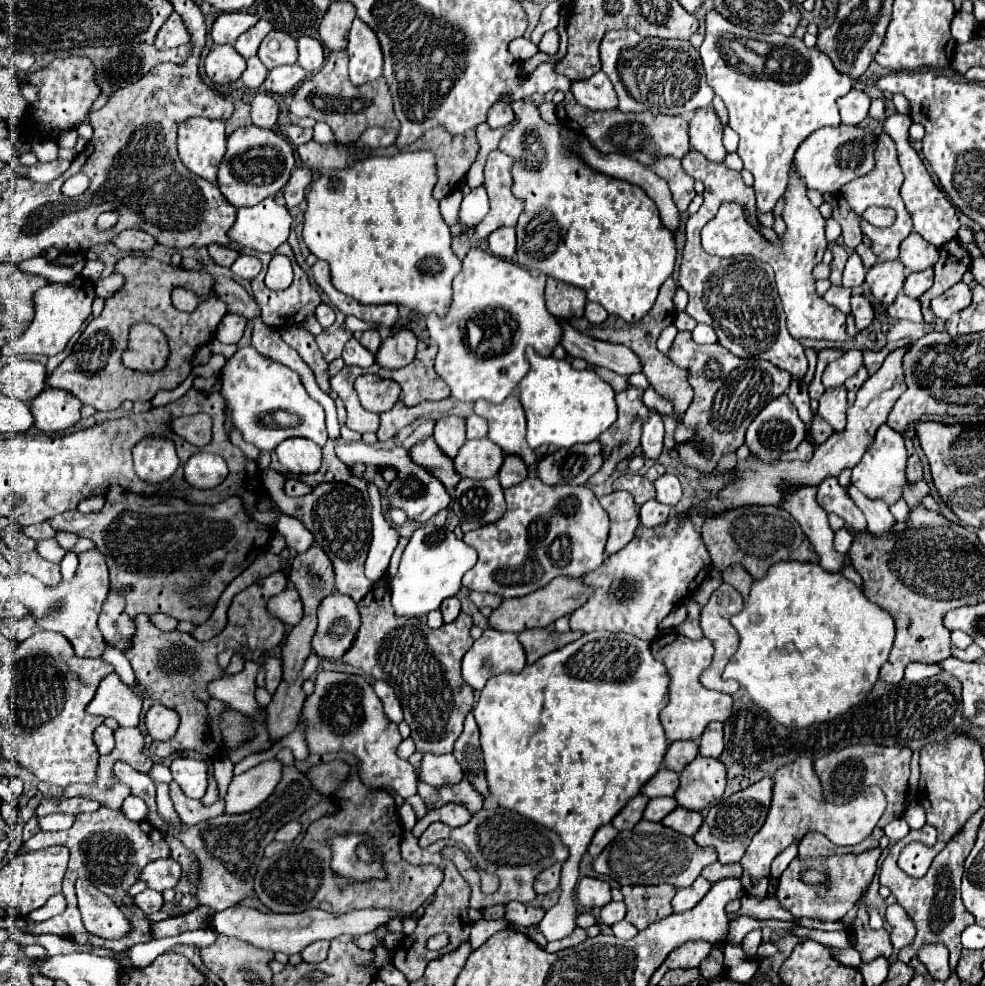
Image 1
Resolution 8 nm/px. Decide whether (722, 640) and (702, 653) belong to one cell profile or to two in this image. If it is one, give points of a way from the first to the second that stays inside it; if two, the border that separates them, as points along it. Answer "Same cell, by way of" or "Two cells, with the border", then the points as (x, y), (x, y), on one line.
Two cells, with the border (704, 636), (713, 644), (714, 655), (710, 667), (705, 669), (701, 675), (701, 683), (707, 689), (732, 696)

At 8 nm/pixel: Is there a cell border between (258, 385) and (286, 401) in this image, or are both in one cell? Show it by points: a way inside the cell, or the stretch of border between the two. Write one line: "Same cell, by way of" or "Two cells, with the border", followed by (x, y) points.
Same cell, by way of (271, 400)

